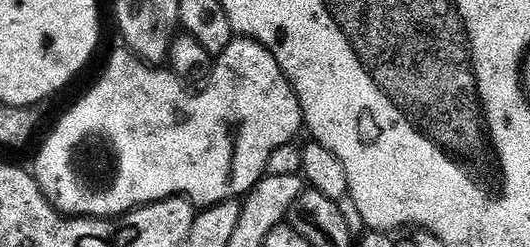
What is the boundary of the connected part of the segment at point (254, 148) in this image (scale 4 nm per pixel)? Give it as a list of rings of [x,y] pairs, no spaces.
[[[246,37],[232,38],[231,43],[214,60],[209,78],[206,80],[205,88],[200,95],[190,95],[183,80],[172,75],[170,70],[159,65],[152,65],[139,58],[138,55],[131,54],[126,49],[120,49],[115,56],[107,63],[107,68],[103,71],[103,76],[95,83],[95,88],[88,93],[84,99],[79,99],[63,116],[59,119],[59,124],[51,131],[51,136],[43,143],[43,148],[39,151],[39,156],[35,159],[33,174],[38,181],[39,187],[43,190],[43,195],[47,202],[64,217],[82,217],[85,219],[114,219],[127,214],[137,207],[148,203],[158,203],[161,199],[172,197],[186,197],[195,205],[214,205],[216,203],[226,203],[232,197],[246,196],[264,178],[267,170],[269,156],[273,154],[273,149],[281,149],[281,145],[292,142],[296,138],[299,127],[304,126],[303,111],[299,107],[299,98],[295,96],[295,89],[291,85],[287,74],[277,65],[277,61],[265,48],[255,39]]]

